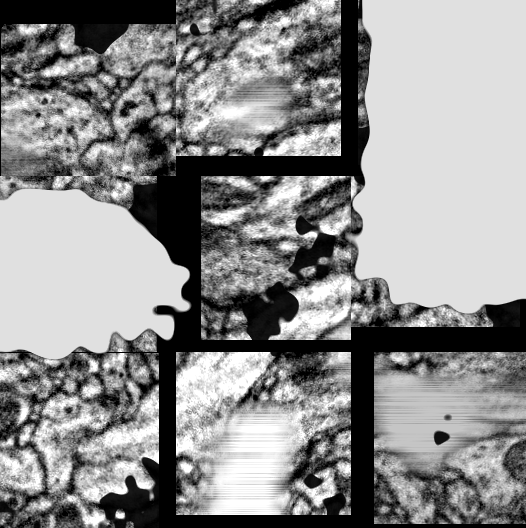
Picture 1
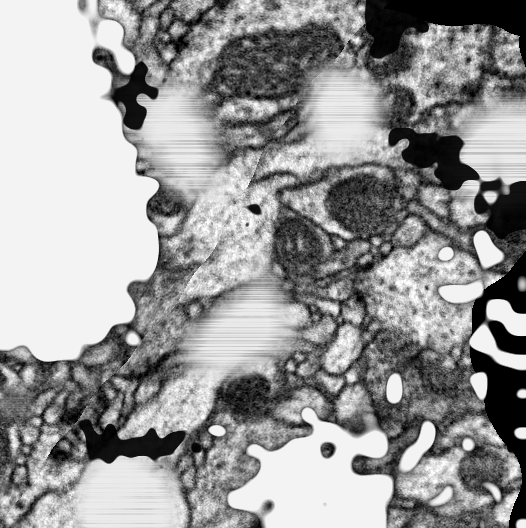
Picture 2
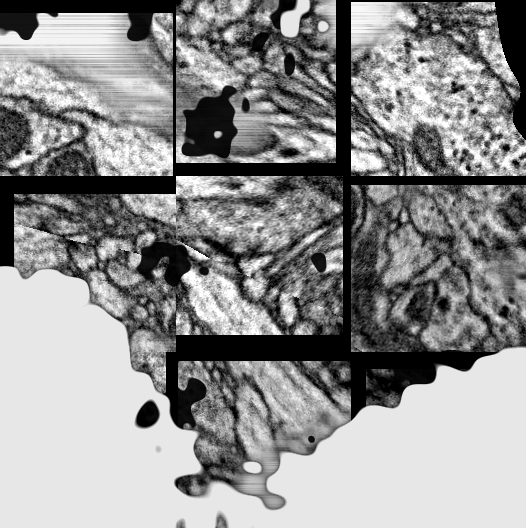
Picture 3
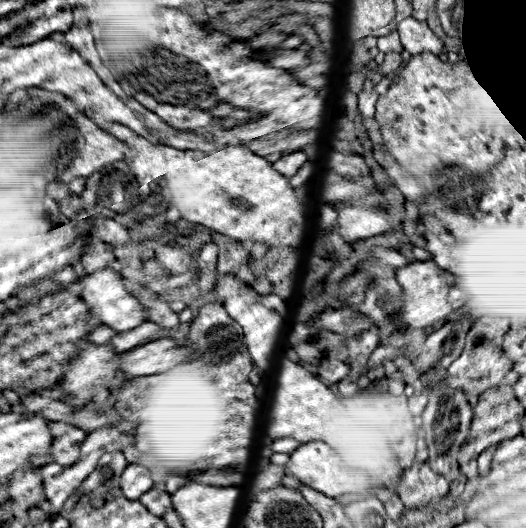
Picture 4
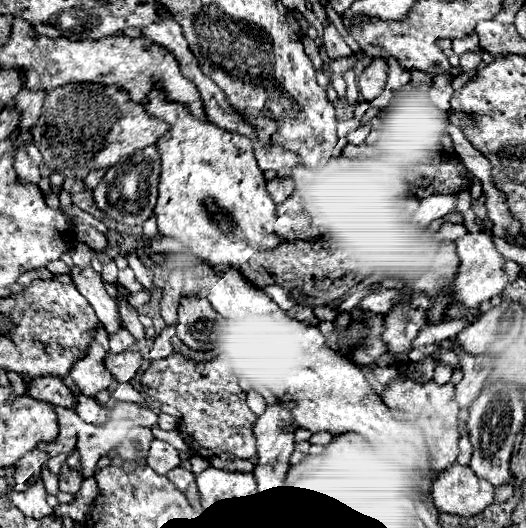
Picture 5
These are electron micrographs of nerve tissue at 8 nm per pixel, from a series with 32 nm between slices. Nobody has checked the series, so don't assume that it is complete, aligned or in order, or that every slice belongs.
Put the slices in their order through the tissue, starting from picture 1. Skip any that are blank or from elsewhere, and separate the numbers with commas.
1, 5, 4, 2, 3

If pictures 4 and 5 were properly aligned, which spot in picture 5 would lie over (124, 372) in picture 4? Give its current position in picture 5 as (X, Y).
(116, 375)

